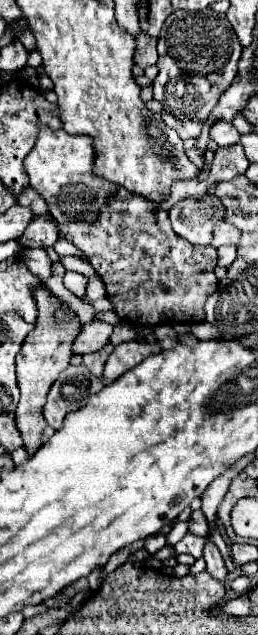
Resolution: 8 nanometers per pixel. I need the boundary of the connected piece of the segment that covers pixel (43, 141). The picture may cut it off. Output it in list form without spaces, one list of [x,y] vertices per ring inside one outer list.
[[[44,126],[40,136],[26,156],[24,166],[30,176],[30,186],[46,200],[50,214],[58,224],[68,222],[94,222],[98,220],[100,210],[112,196],[116,196],[118,186],[92,174],[94,168],[94,146],[90,136],[70,136],[64,130],[52,130]]]

